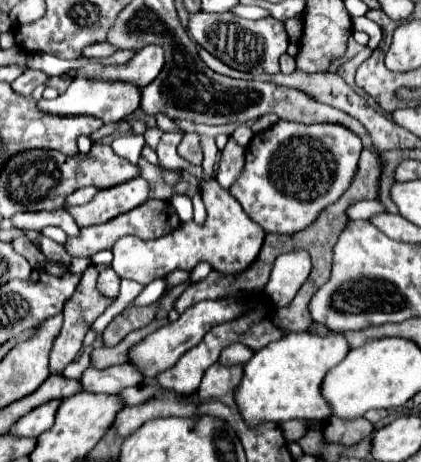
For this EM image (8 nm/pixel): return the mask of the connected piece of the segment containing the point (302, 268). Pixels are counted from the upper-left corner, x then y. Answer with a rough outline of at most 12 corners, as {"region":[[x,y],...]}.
{"region":[[306,249],[280,255],[264,289],[286,307],[308,279]]}

